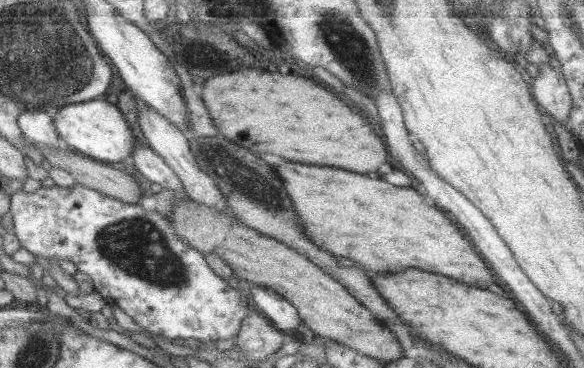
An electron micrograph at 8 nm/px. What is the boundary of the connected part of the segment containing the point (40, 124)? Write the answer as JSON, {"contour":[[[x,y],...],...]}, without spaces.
{"contour":[[[25,110],[19,114],[18,124],[29,141],[35,140],[44,146],[59,149],[56,143],[59,137],[49,114],[41,110]]]}

